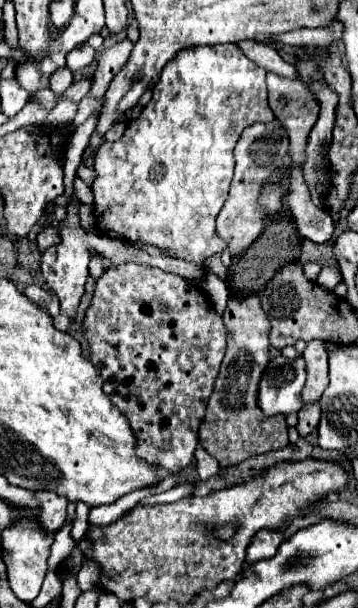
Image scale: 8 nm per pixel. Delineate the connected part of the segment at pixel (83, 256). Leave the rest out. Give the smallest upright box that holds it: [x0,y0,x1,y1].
[40,201,167,317]

